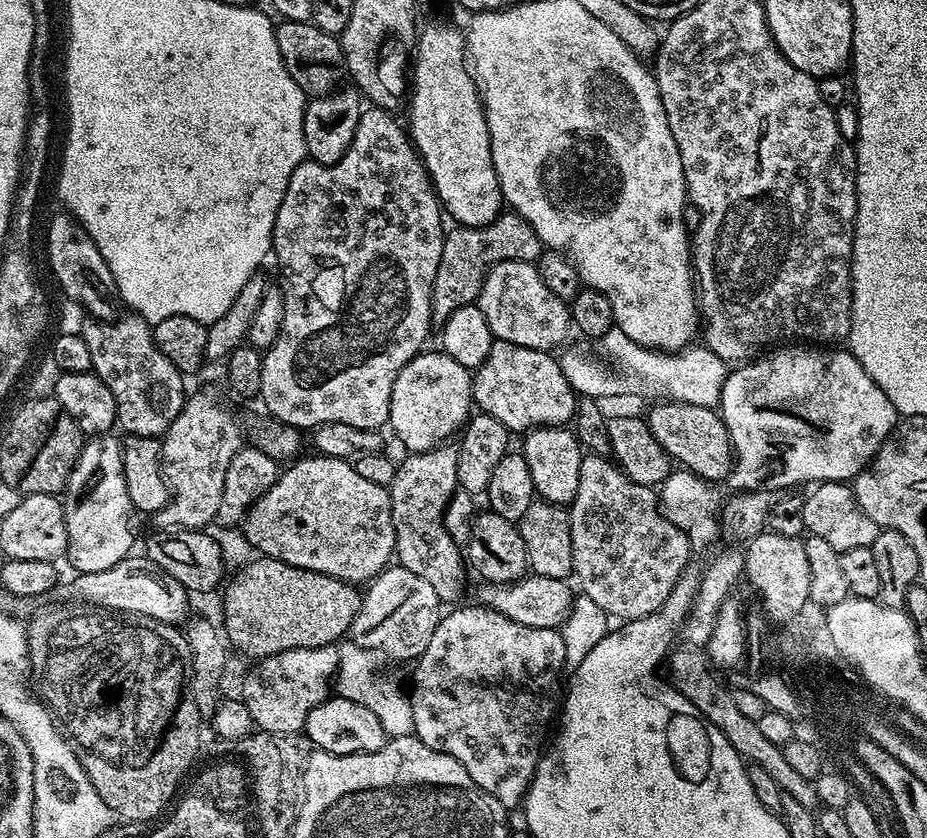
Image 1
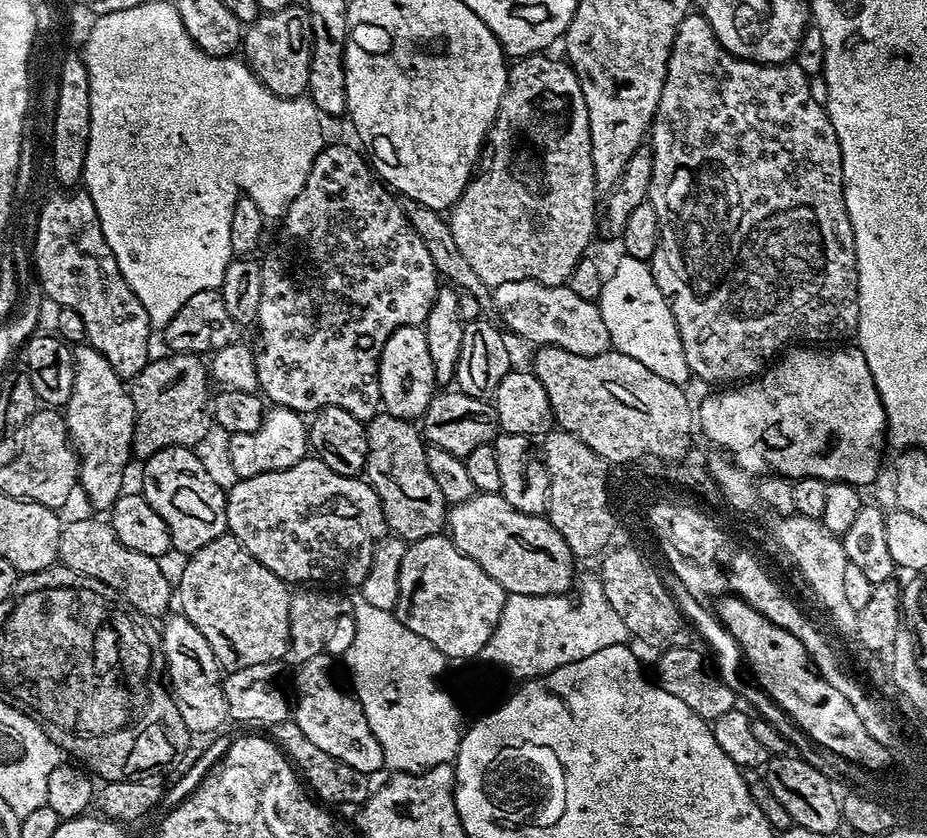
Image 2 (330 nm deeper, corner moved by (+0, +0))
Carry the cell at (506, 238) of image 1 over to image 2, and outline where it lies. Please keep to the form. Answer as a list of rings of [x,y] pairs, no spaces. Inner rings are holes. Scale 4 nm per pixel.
[[[552,54],[521,56],[509,67],[506,90],[502,94],[502,102],[498,106],[498,114],[488,132],[488,138],[480,150],[480,158],[474,169],[474,175],[464,187],[464,193],[452,205],[450,215],[447,217],[450,234],[454,234],[454,243],[457,244],[458,251],[465,256],[466,262],[470,262],[474,274],[478,274],[478,278],[482,278],[482,282],[486,282],[491,289],[496,289],[502,283],[523,280],[544,283],[548,287],[567,285],[574,266],[578,266],[578,262],[585,259],[587,252],[584,251],[587,250],[592,235],[595,237],[598,232],[598,193],[594,178],[590,118],[586,98],[582,94],[581,79],[576,75],[576,71],[572,69],[567,59],[555,60],[554,57],[548,55]]]

